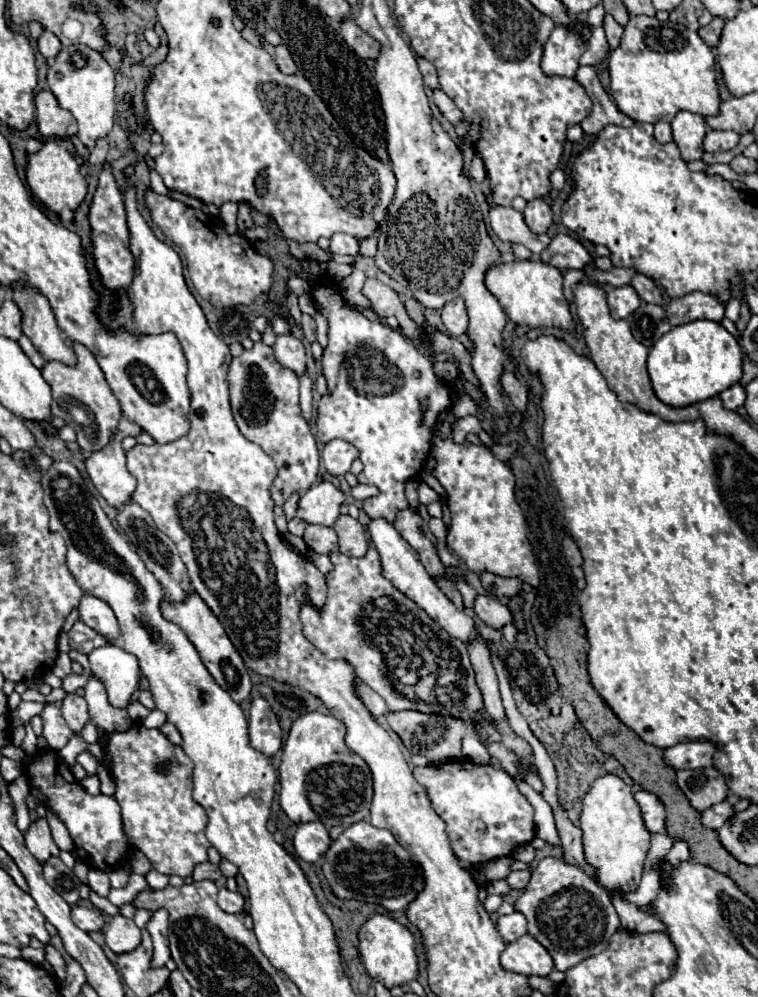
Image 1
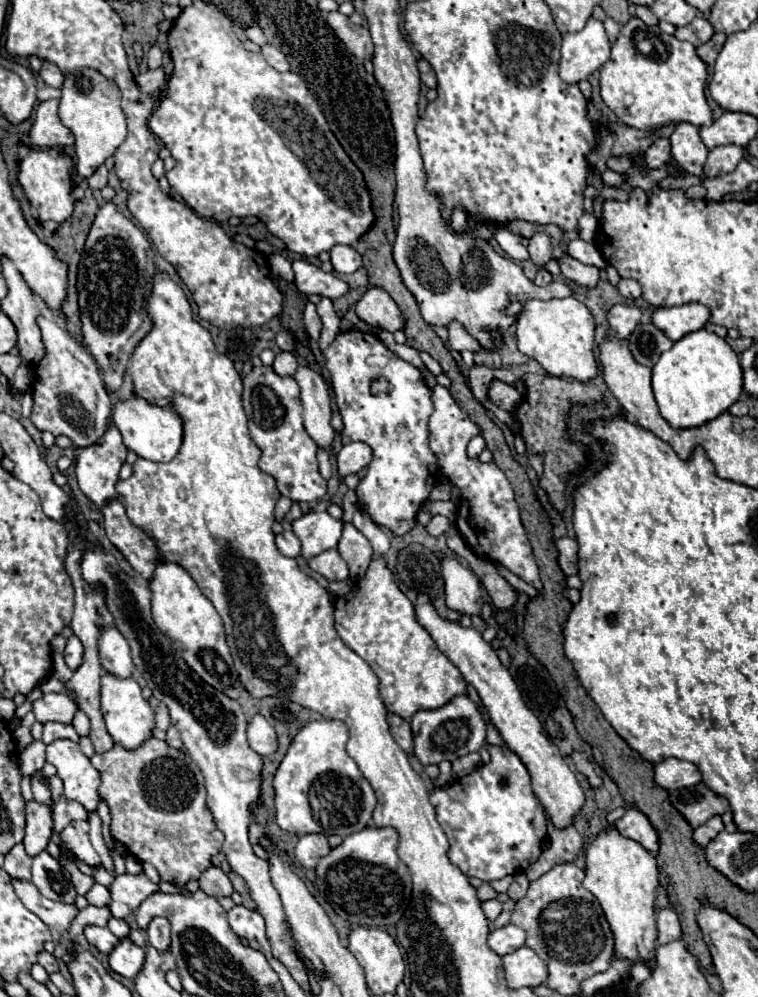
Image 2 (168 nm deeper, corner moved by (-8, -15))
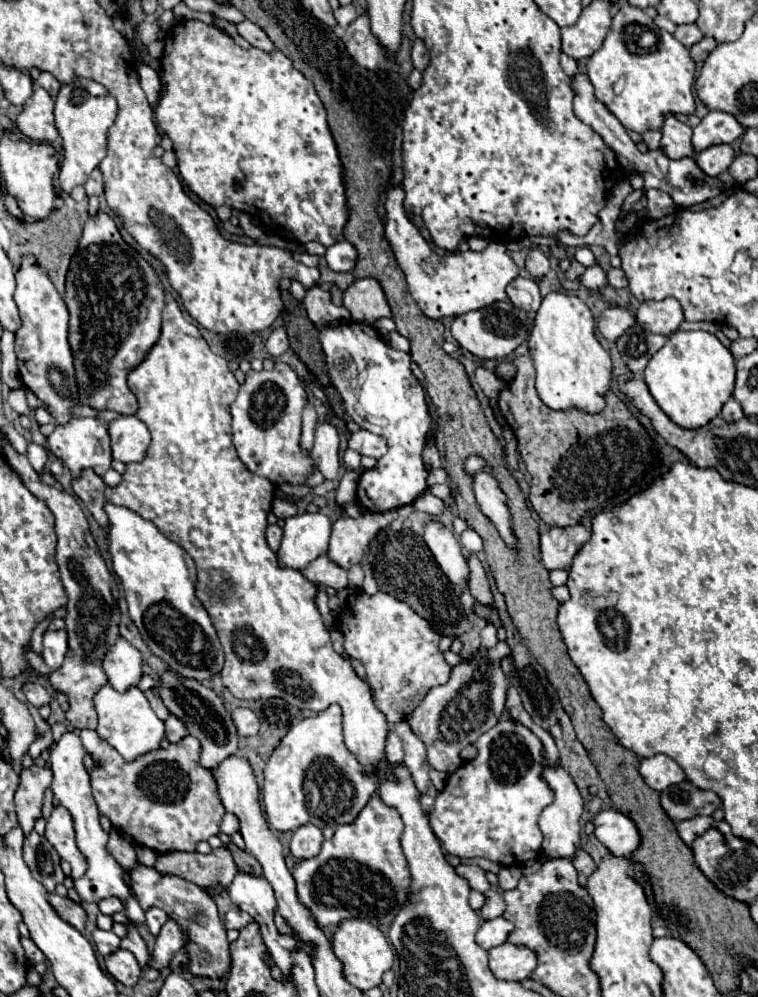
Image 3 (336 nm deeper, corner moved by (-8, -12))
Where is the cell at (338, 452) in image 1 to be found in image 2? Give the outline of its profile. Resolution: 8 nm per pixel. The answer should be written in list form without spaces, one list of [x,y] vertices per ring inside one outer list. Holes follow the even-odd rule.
[[[348,443],[340,449],[340,453],[336,455],[336,465],[338,465],[338,475],[344,479],[348,475],[358,473],[360,469],[368,467],[372,459],[372,449],[366,443]]]

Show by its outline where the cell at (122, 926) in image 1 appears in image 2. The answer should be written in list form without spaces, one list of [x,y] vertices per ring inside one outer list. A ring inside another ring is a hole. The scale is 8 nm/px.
[[[126,937],[126,939],[120,939],[120,943],[112,949],[110,967],[118,975],[134,979],[144,965],[144,957],[146,957],[146,951]]]

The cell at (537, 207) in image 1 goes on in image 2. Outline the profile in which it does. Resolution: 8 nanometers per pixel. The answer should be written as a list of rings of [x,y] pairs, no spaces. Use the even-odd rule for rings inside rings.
[[[540,231],[534,233],[528,241],[528,253],[530,253],[530,261],[538,267],[544,267],[544,263],[548,263],[552,259],[552,239],[548,233]]]

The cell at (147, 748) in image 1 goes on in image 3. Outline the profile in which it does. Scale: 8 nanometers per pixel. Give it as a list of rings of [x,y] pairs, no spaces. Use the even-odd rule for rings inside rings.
[[[80,730],[80,738],[86,752],[92,754],[94,762],[98,760],[104,762],[102,768],[94,766],[90,772],[92,794],[94,794],[100,814],[108,816],[112,826],[124,830],[132,840],[152,848],[158,854],[164,854],[164,852],[192,852],[196,850],[198,842],[208,840],[210,836],[218,834],[224,806],[220,804],[220,800],[216,800],[216,782],[212,780],[212,772],[200,766],[198,762],[200,752],[202,752],[198,738],[188,734],[178,744],[170,744],[170,748],[160,750],[160,752],[148,752],[148,756],[142,756],[140,760],[134,760],[132,764],[128,764],[108,742],[100,740],[100,736],[94,730]]]

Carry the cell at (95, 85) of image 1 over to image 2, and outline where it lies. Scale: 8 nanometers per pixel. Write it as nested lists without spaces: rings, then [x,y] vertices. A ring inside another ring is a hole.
[[[82,67],[66,75],[60,99],[60,119],[76,137],[76,171],[82,177],[90,177],[96,167],[110,159],[118,145],[126,139],[126,119],[120,109],[120,89],[114,81],[90,67]]]

